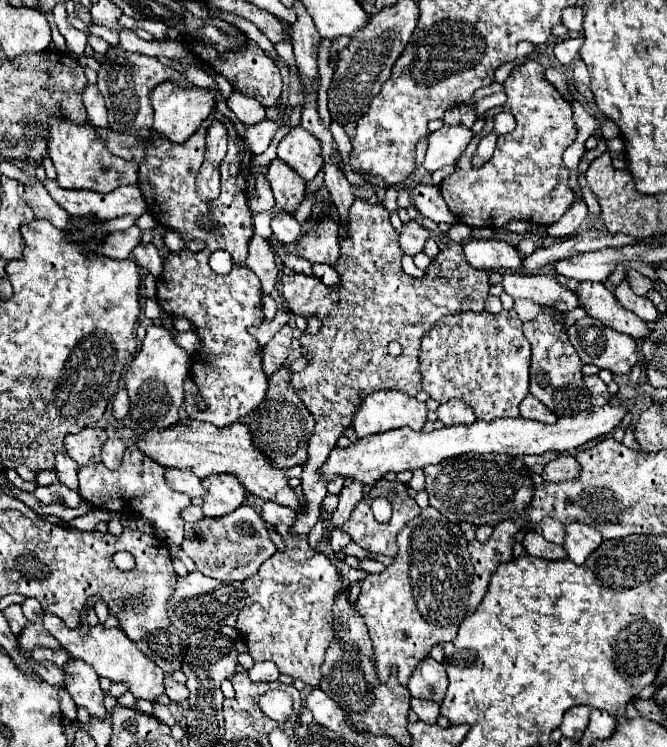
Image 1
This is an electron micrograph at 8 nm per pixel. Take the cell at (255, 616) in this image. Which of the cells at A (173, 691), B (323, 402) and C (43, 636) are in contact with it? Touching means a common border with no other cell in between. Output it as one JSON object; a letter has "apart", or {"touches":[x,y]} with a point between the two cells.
{"A":"apart","B":{"touches":[295,535]},"C":"apart"}

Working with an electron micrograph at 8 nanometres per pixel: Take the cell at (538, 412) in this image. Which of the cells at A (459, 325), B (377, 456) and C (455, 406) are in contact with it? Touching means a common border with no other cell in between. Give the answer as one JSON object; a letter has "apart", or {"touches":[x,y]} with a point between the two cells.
{"A":{"touches":[520,404]},"B":{"touches":[539,421]},"C":"apart"}

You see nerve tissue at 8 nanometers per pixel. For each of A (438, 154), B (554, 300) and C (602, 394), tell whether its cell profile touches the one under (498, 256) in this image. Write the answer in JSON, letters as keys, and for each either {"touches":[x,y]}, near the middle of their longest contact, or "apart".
{"A":"apart","B":{"touches":[511,270]},"C":"apart"}

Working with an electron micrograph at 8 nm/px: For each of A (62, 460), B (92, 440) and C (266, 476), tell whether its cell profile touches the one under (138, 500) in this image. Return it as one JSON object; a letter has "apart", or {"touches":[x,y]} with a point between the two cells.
{"A":{"touches":[77,478]},"B":{"touches":[90,464]},"C":{"touches":[148,455]}}

